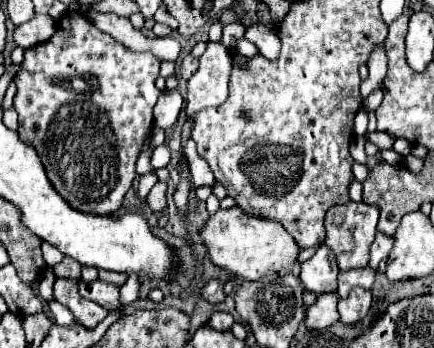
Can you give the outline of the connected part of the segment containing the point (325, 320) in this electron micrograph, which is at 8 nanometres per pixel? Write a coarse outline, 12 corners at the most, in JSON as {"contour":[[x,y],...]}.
{"contour":[[335,293],[317,297],[305,315],[307,329],[339,321]]}

